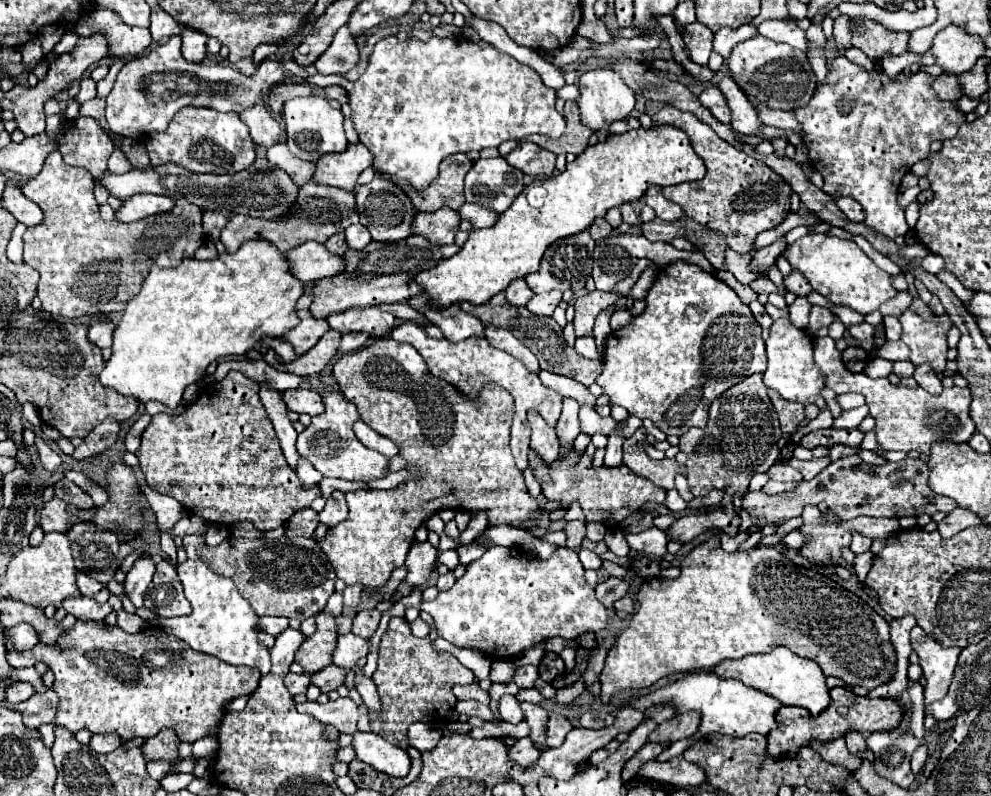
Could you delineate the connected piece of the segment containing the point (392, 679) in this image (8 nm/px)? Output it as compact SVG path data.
M392 618L388 624L388 630L384 632L378 648L378 668L372 676L372 682L376 684L378 696L380 696L380 714L372 712L370 714L370 724L374 734L382 734L386 740L394 744L408 744L408 726L414 722L432 722L432 724L442 724L444 718L448 718L450 710L456 706L456 696L452 694L452 686L456 682L472 682L474 674L464 668L450 652L436 652L432 640L426 638L416 638L404 618Z

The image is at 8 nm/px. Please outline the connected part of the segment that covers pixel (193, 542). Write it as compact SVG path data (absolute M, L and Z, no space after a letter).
M184 536L184 538L182 538L182 546L184 546L188 558L192 558L192 560L198 558L198 556L196 556L196 546L202 544L202 542L204 542L204 536Z

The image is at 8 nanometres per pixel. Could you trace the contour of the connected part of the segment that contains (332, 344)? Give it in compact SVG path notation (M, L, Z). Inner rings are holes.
M328 330L328 332L320 338L320 342L318 342L308 354L298 356L292 364L282 364L282 362L278 362L278 360L274 358L274 354L272 354L272 356L266 354L264 360L266 360L270 366L274 366L276 370L280 370L280 372L292 372L292 374L310 378L310 376L320 374L320 372L328 366L328 362L336 356L336 346L340 346L340 338L342 338L340 332Z

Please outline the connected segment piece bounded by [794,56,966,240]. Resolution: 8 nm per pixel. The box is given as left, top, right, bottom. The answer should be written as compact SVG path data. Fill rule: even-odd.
M836 56L828 68L828 76L822 84L818 84L810 102L794 110L796 120L800 120L802 126L802 140L808 148L810 162L824 178L822 192L832 198L850 196L860 202L868 214L868 226L882 232L890 240L908 232L904 210L896 202L898 180L902 180L916 162L928 156L930 144L934 140L954 138L960 124L966 122L966 114L958 110L956 100L948 102L936 96L936 92L932 90L934 80L936 78L926 74L924 70L912 72L910 76L900 72L900 76L892 80L880 66L874 66L870 72L858 64L852 64L846 56Z

